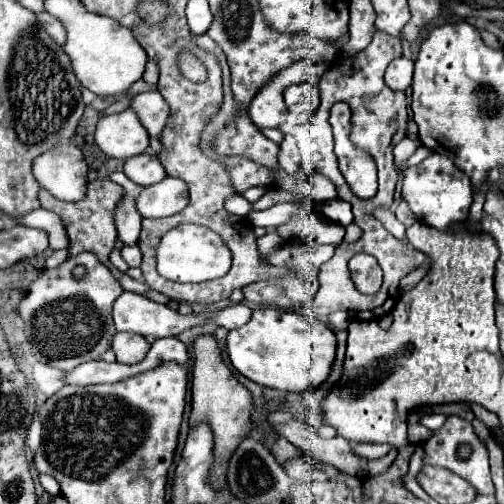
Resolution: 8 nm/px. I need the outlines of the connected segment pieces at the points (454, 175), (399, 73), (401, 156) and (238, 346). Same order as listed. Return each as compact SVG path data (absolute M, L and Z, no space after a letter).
M432 154L422 160L418 166L404 170L404 188L402 196L408 200L414 216L438 230L450 230L462 224L468 218L468 210L472 204L472 184L464 172L460 172L452 160L444 154Z
M400 56L388 64L384 80L392 90L406 90L412 84L412 74L414 74L414 60Z
M404 138L404 140L394 148L394 162L396 162L396 164L404 162L404 160L406 160L406 158L410 158L410 156L416 152L416 148L420 148L420 146L422 146L422 142L420 142L420 140Z
M266 306L254 310L248 324L228 332L226 348L232 366L248 380L282 392L306 392L326 380L336 356L336 336L316 318Z

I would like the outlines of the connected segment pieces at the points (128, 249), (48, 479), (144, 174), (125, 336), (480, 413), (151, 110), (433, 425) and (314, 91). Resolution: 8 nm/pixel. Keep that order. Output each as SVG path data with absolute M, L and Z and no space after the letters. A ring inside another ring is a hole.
M134 244L134 246L124 246L124 248L122 248L122 256L124 256L124 260L128 262L128 266L130 266L130 268L140 266L142 252L140 252L140 248L138 248L136 244Z
M40 474L40 484L42 484L42 488L44 488L48 494L52 494L52 496L58 496L58 494L60 494L60 486L58 486L58 482L56 482L52 476Z
M140 154L140 156L128 158L124 164L124 172L132 182L136 182L140 186L150 186L150 184L156 184L162 178L166 178L164 166L160 164L158 156L150 156L150 154Z
M118 332L112 340L112 350L114 350L116 360L120 364L138 364L148 354L150 344L142 336L128 334L128 332Z
M476 403L471 404L470 407L475 417L481 420L488 428L496 430L499 427L499 419L496 414Z
M142 92L132 98L132 108L140 116L140 122L148 130L148 134L156 140L160 140L160 132L164 130L164 124L168 120L168 102L160 96L160 92Z
M424 414L422 416L422 424L430 430L438 430L444 424L444 420L446 420L444 414Z
M302 82L302 84L292 84L284 90L284 102L288 106L290 112L300 112L300 114L308 114L314 112L320 104L318 98L318 88Z

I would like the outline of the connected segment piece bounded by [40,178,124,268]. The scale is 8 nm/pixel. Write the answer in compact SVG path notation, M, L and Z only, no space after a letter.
M106 178L106 180L90 182L88 184L88 196L84 200L80 200L80 202L62 202L62 200L54 198L48 190L42 188L40 190L40 204L42 204L42 208L52 210L52 212L56 212L60 216L60 220L62 220L66 232L68 232L68 238L70 238L70 244L68 244L70 256L92 250L92 252L96 252L96 256L98 256L98 260L102 264L112 268L110 252L114 250L114 244L118 240L116 226L114 226L114 208L118 206L122 196L124 196L122 186L118 186L116 182Z

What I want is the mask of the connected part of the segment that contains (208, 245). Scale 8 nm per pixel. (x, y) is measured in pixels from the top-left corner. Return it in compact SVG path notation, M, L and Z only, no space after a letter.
M180 224L172 228L158 244L158 272L176 282L206 282L212 278L220 278L230 270L232 256L226 244L212 232L210 228L196 226L196 224Z

